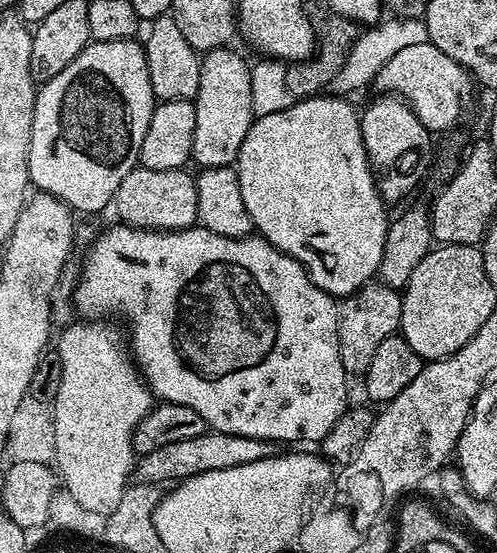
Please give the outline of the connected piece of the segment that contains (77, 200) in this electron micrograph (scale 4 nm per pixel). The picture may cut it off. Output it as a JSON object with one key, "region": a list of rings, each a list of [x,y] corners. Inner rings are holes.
{"region":[[[139,39],[92,40],[62,74],[39,85],[30,134],[29,181],[77,213],[107,209],[122,178],[140,163],[142,138],[157,103]]]}

